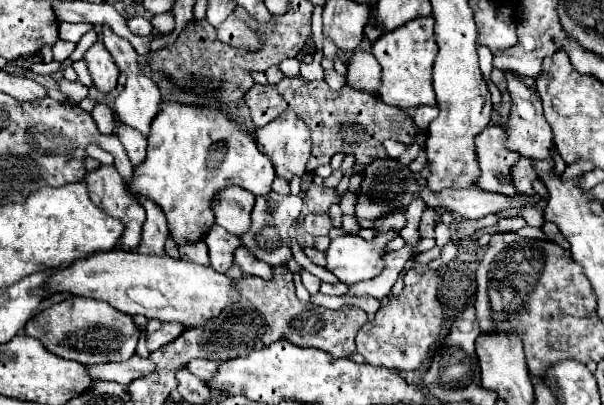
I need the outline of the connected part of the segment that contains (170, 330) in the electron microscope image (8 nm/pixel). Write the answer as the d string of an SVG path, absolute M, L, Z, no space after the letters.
M150 320L146 326L148 332L148 348L150 352L158 350L160 346L172 342L174 338L178 338L182 332L186 330L186 326L178 326L174 322L160 322L160 320Z

